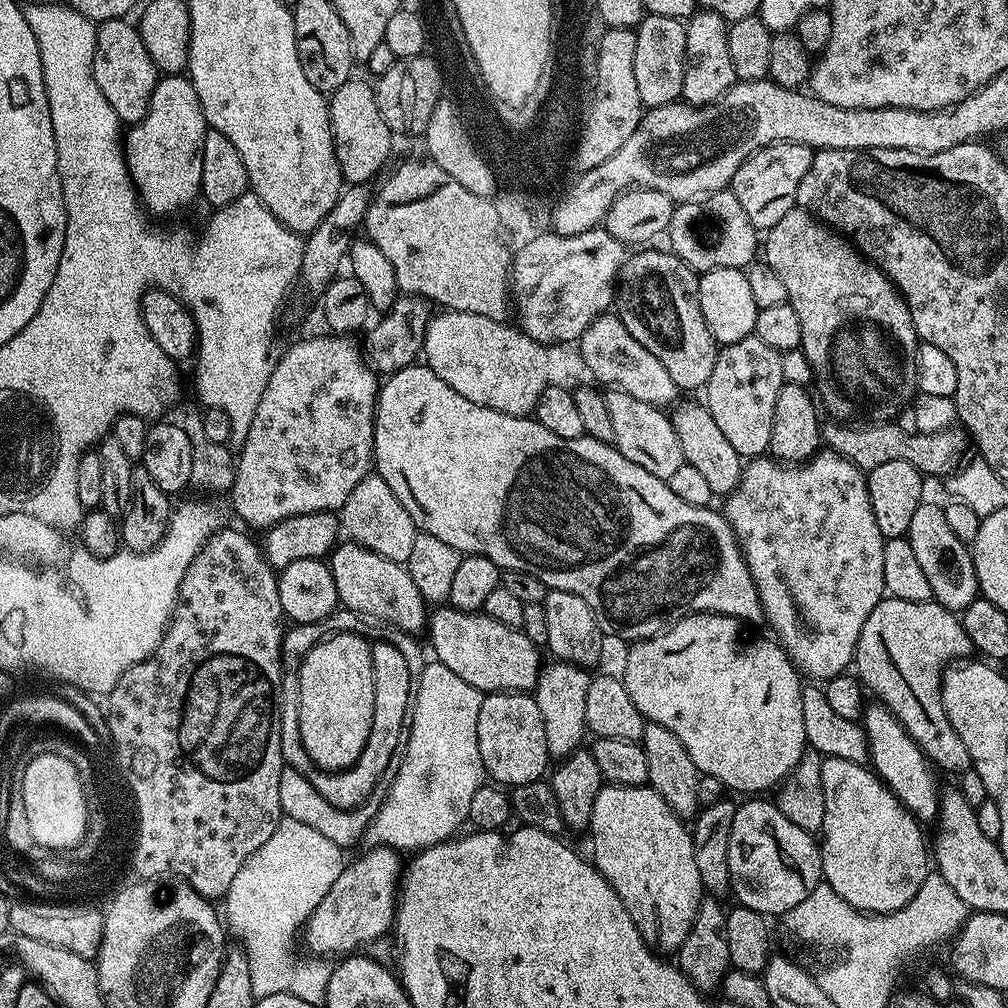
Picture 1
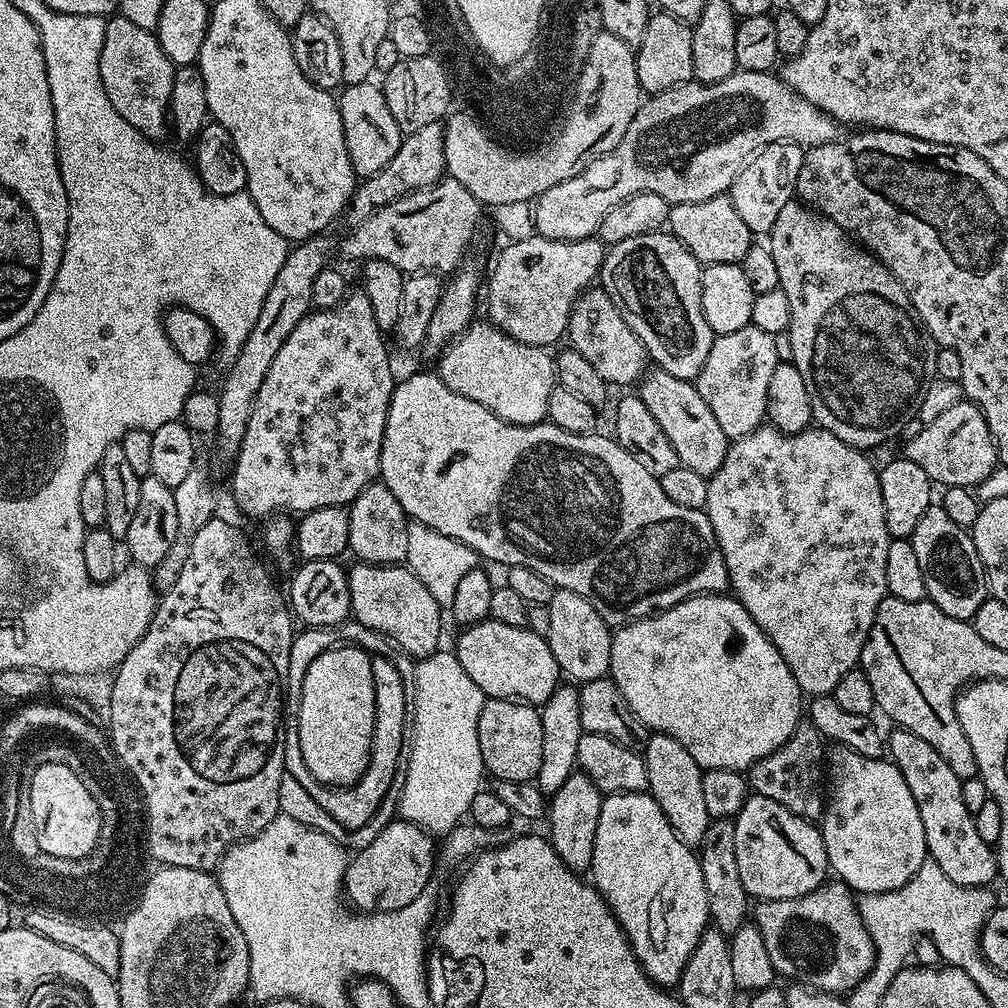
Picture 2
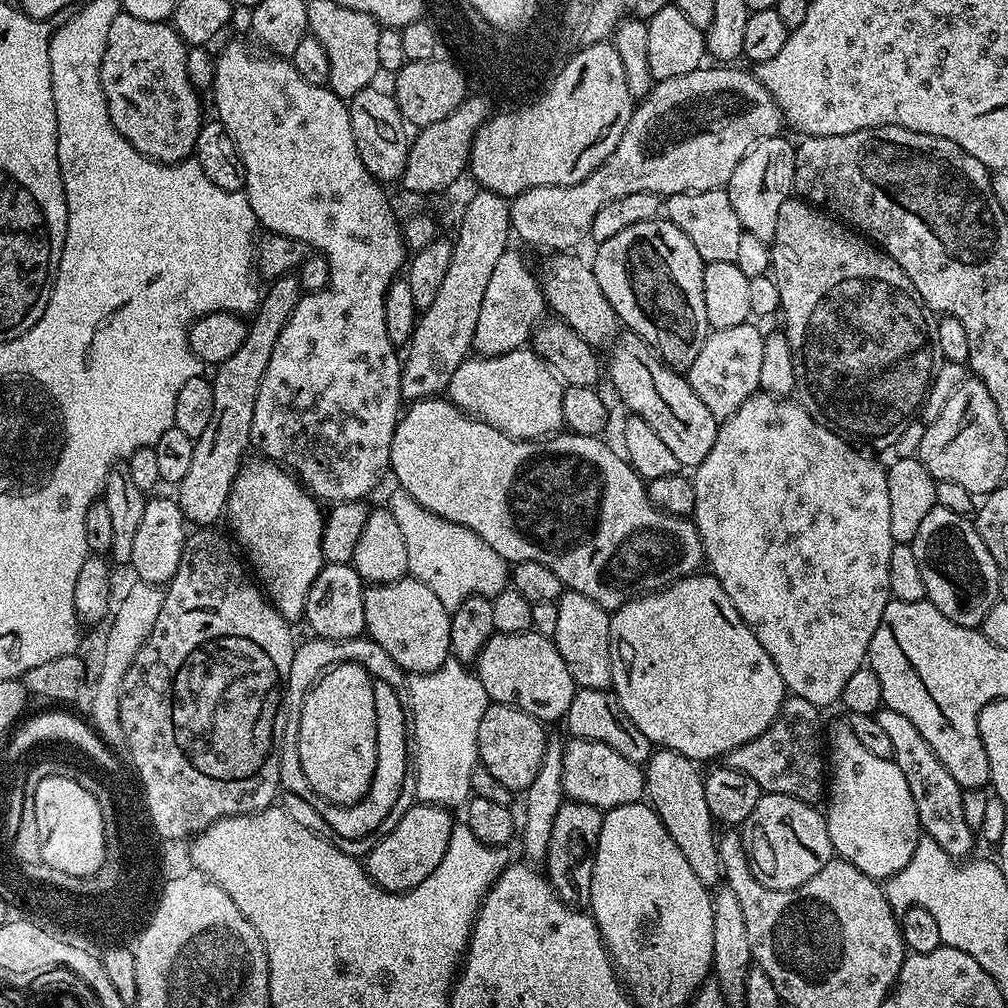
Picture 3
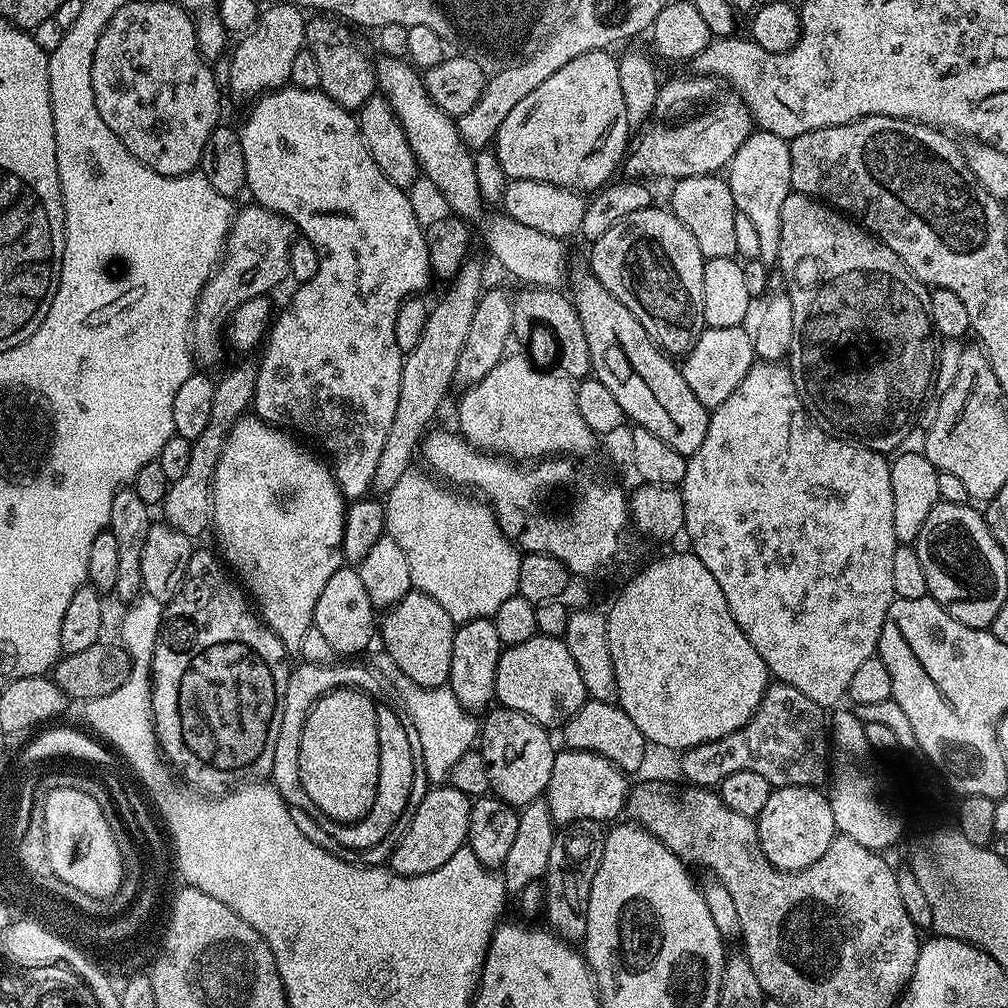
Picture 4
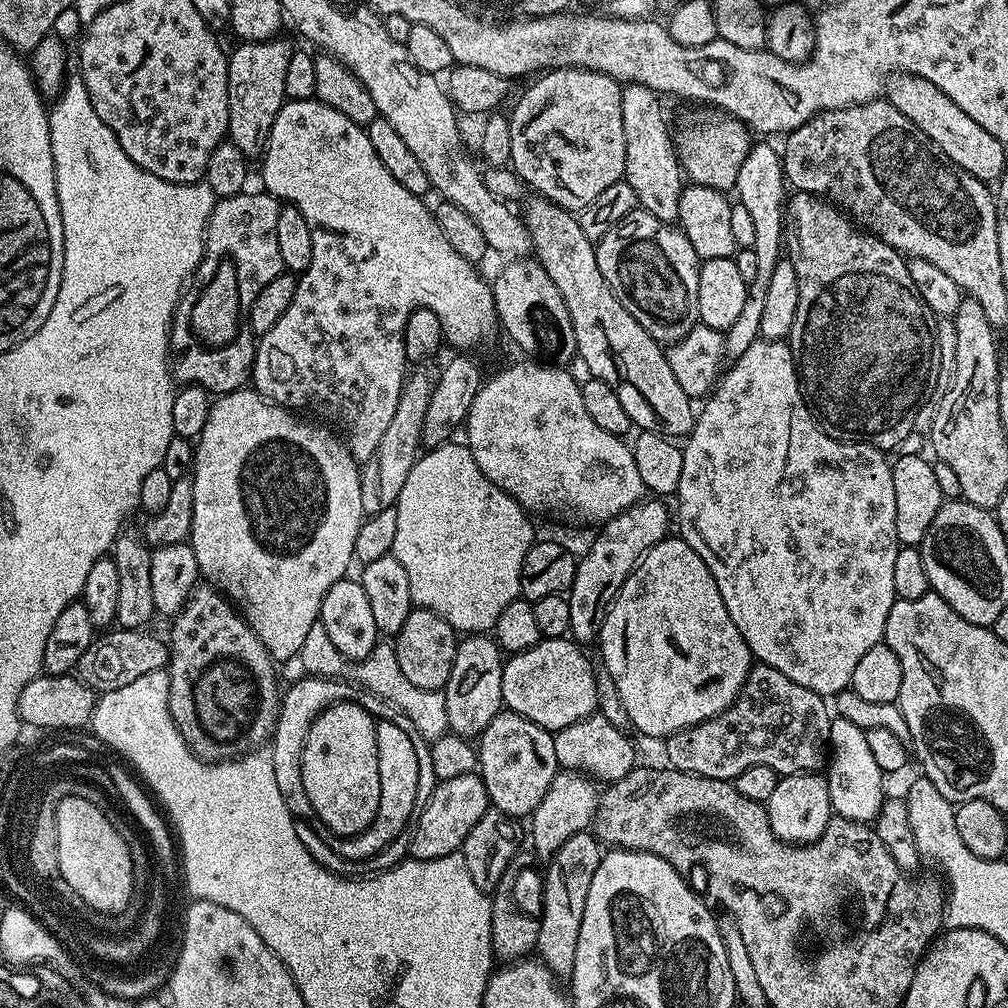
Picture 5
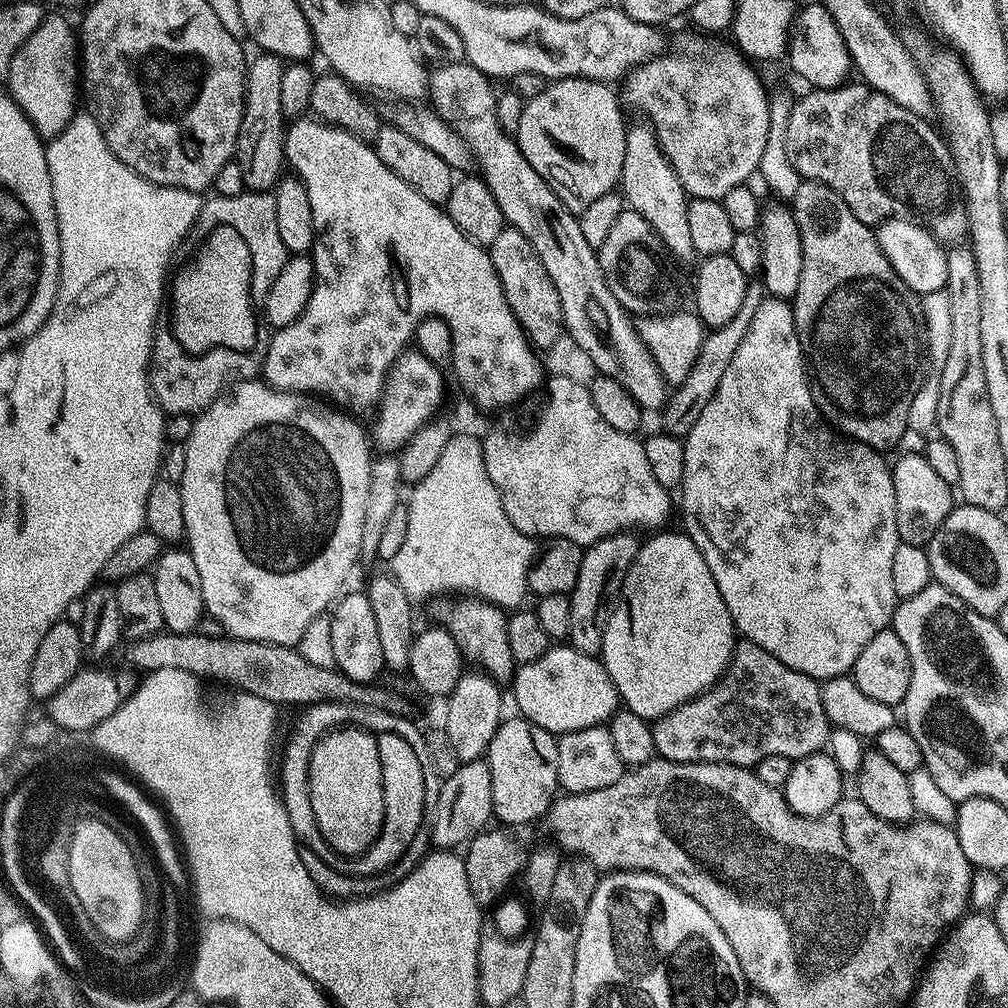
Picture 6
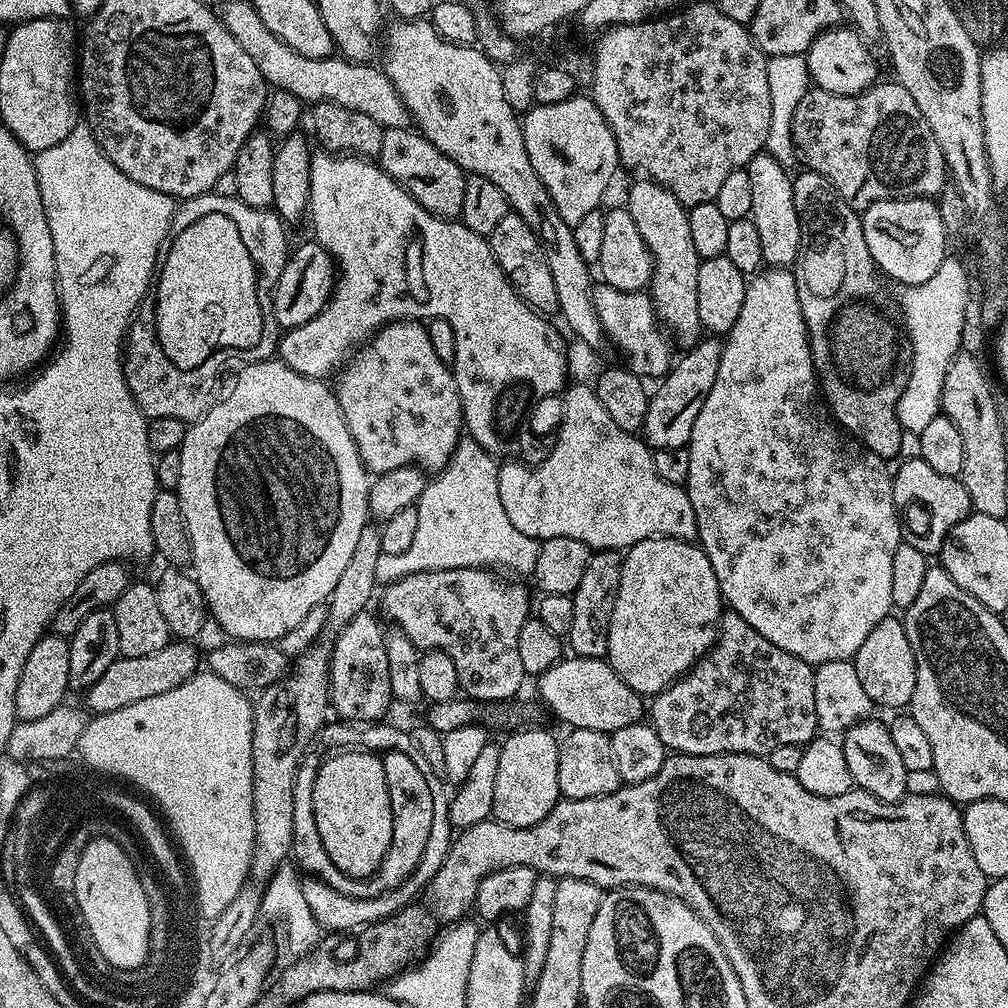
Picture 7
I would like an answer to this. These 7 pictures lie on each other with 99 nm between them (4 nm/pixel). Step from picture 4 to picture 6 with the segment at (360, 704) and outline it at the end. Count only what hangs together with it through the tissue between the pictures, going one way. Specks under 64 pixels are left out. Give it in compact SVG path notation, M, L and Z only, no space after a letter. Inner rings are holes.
M355 726L330 731L314 746L308 781L320 837L341 856L359 856L378 838L384 817L382 762L376 736Z

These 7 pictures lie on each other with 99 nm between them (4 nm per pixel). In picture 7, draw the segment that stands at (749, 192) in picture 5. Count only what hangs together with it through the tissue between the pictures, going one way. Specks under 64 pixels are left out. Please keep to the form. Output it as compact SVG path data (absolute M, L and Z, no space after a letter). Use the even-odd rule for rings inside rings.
M719 339L697 340L693 348L683 353L681 360L679 357L673 363L670 371L657 383L660 385L651 389L642 429L642 439L649 448L688 447L690 434L694 430L694 418L698 418L702 402L706 402L706 394L710 394L710 386L714 386L714 378L718 378L718 362L722 358L723 349Z

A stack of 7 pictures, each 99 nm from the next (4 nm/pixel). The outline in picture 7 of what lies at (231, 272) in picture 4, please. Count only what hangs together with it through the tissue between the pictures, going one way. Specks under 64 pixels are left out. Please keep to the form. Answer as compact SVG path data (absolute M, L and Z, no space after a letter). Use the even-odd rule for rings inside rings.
M205 194L196 196L193 200L183 201L177 207L176 214L172 217L172 225L168 227L168 232L174 232L174 226L176 232L182 230L184 226L188 226L190 222L194 222L196 218L200 218L206 212L224 212L234 222L236 232L248 244L248 262L258 273L258 290L260 291L262 326L264 327L263 339L266 342L266 346L275 349L278 344L278 325L274 318L274 310L272 309L272 291L275 290L278 278L282 274L282 266L288 261L290 255L290 243L288 244L288 236L284 233L284 228L286 228L285 221L281 220L275 211L267 208L246 206L241 200L236 199L235 196ZM146 293L144 301L141 302L139 308L136 309L136 315L132 321L132 325L128 328L126 343L124 346L124 377L128 383L130 394L136 399L136 404L143 411L145 417L151 419L158 418L176 418L185 422L195 422L208 411L210 407L210 399L208 395L212 392L212 387L216 384L216 379L220 376L220 371L228 364L242 361L242 354L234 350L230 350L227 354L218 354L218 356L210 356L210 362L198 362L198 366L192 367L192 370L182 370L172 356L168 356L166 346L162 342L162 338L158 336L154 322L152 322L152 295Z

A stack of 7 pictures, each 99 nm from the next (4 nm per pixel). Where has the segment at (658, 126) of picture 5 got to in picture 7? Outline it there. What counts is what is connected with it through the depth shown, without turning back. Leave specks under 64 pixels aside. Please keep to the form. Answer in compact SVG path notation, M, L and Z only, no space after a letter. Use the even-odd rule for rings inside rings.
M639 179L633 182L628 192L626 207L652 255L652 305L656 317L674 337L675 343L687 350L693 348L702 336L698 318L698 266L701 258L698 250L694 250L694 242L690 242L688 208L655 180Z

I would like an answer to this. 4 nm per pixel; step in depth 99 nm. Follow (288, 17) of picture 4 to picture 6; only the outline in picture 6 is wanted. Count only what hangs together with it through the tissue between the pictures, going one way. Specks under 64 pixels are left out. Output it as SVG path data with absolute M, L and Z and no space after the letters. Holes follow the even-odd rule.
M256 54L256 57L253 60L251 57L246 64L242 126L238 134L234 162L242 169L245 189L254 192L275 189L286 168L284 158L286 117L282 114L282 104L279 102L284 70L285 65L280 57L271 54Z

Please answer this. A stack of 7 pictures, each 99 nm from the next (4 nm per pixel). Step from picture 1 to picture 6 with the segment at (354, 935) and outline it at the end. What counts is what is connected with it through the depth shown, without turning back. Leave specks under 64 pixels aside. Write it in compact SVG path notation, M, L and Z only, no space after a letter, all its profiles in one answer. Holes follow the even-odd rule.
M484 758L463 761L456 767L454 774L450 774L450 778L442 781L435 793L434 811L430 816L432 840L436 843L433 845L440 850L459 849L459 844L460 847L467 845L472 837L485 831L492 819L492 787L488 761Z

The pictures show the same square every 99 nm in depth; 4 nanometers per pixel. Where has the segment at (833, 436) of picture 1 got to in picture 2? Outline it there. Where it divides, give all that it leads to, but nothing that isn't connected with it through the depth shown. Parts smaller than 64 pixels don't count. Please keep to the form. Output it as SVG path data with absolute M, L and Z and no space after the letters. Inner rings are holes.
M963 398L950 406L934 422L923 425L921 432L905 446L903 459L922 466L937 485L944 488L975 489L998 466L996 443L986 426L986 418L977 404Z

